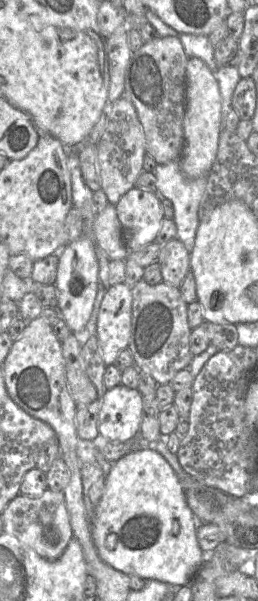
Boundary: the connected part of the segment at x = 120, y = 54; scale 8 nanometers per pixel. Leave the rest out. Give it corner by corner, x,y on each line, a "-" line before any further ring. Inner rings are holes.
122,25
106,38
106,49
109,61
108,103
110,104
123,96
126,69
132,53
128,45
128,32

